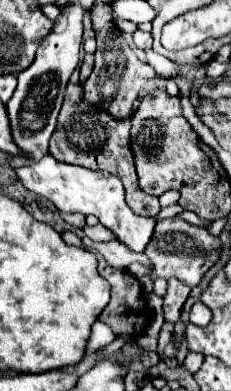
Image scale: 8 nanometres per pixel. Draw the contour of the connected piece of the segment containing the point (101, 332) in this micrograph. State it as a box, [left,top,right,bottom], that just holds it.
[86,321,116,355]

